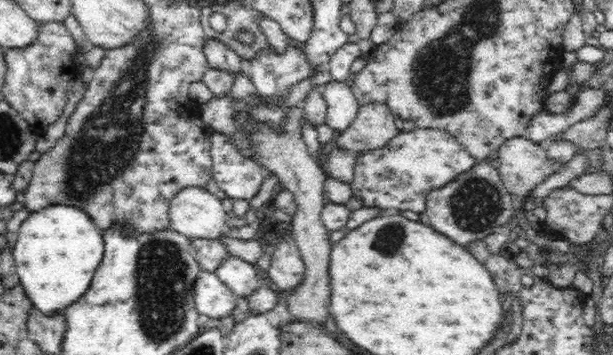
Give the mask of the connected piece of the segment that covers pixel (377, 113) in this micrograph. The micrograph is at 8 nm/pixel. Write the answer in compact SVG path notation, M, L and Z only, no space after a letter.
M370 102L361 105L353 122L336 136L335 147L358 154L381 148L398 132L392 110L387 105Z

